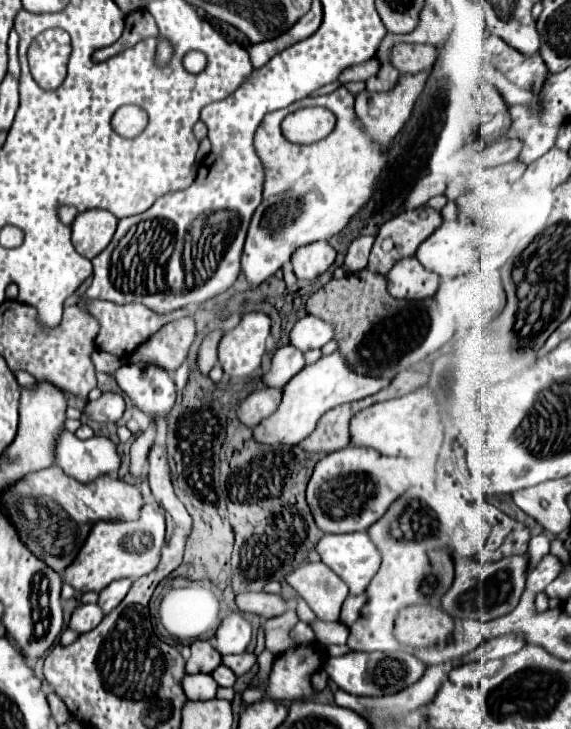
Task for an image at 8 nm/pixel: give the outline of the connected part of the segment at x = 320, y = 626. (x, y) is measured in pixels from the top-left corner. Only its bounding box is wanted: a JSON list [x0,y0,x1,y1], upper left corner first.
[313,620,349,646]

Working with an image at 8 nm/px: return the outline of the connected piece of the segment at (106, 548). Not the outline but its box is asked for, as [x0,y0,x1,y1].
[65,502,165,592]

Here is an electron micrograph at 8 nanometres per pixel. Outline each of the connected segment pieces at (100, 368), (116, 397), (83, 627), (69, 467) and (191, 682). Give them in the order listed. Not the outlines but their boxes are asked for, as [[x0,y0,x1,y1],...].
[[91,350,129,374],[85,392,125,422],[69,604,105,634],[55,430,121,482],[183,674,217,700]]

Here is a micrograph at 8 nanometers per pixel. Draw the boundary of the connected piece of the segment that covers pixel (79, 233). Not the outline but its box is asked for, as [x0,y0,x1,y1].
[71,210,117,258]

